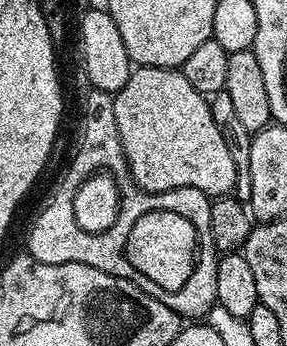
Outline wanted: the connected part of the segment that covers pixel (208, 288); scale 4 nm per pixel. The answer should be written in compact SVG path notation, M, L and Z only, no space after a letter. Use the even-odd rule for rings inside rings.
M81 129L81 139L83 144L79 147L79 152L71 159L71 168L63 175L63 184L51 195L51 200L39 211L39 216L31 223L31 228L27 231L26 254L33 256L37 261L45 261L45 265L61 265L62 263L76 263L77 265L93 265L93 269L101 269L101 273L109 273L113 277L121 277L133 285L137 285L149 297L157 297L169 309L173 309L180 317L187 315L202 316L204 312L212 306L215 294L217 293L217 265L220 256L216 249L209 249L207 257L203 261L203 269L199 269L199 279L197 285L191 285L189 277L185 277L183 285L187 287L189 293L185 295L171 295L163 302L162 288L150 280L150 275L135 268L131 259L127 255L129 249L129 233L137 225L137 220L145 217L145 213L169 215L176 217L178 221L182 217L191 217L197 225L201 225L205 231L209 229L209 209L211 199L201 193L201 189L189 189L179 187L175 191L143 191L129 177L121 186L120 208L117 209L117 217L113 220L104 232L90 232L80 226L74 213L74 195L78 187L87 178L96 172L108 172L111 178L114 175L129 175L127 163L120 163L123 156L121 145L117 145L119 134L117 129L113 129L113 135L95 135L91 133L93 129Z

